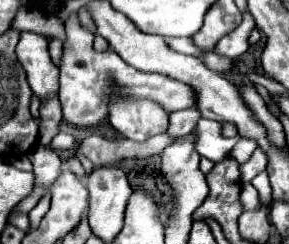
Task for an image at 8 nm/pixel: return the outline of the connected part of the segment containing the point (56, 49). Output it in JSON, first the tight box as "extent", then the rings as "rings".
{"extent":[49,37,63,67],"rings":[[[51,37],[49,41],[49,53],[53,63],[59,67],[61,64],[61,54],[62,54],[63,43],[60,39],[56,37]]]}

